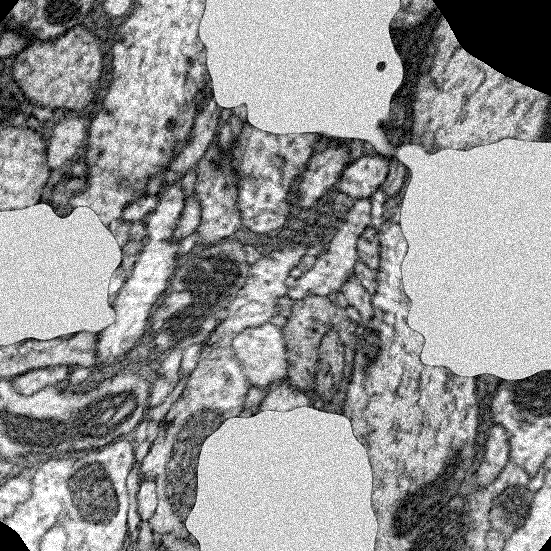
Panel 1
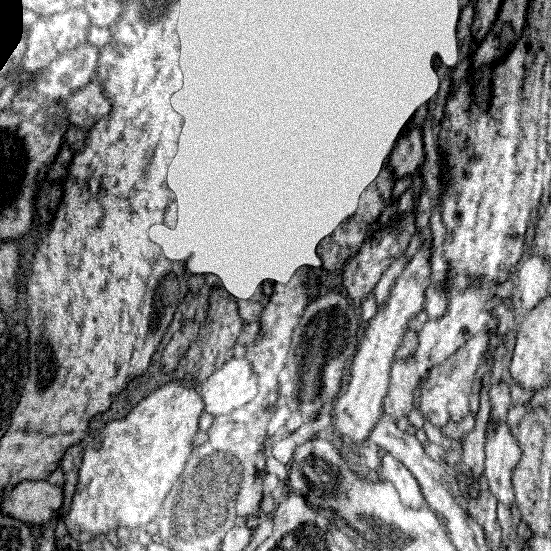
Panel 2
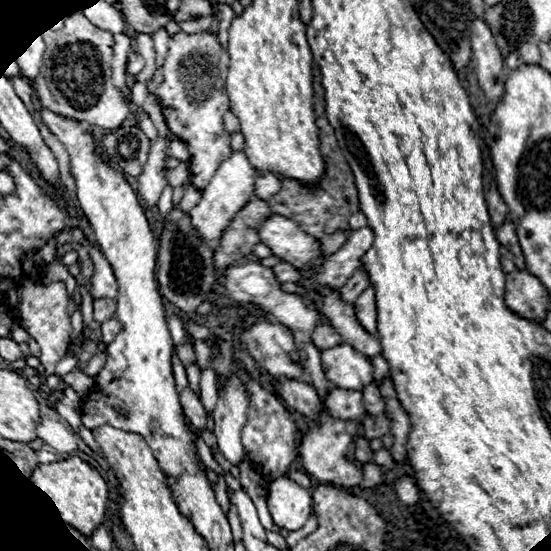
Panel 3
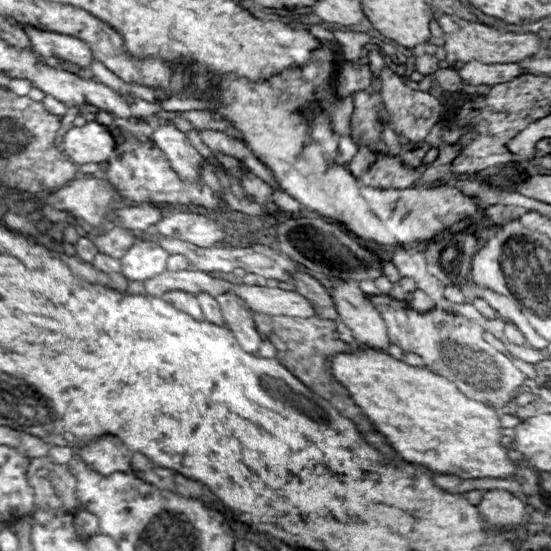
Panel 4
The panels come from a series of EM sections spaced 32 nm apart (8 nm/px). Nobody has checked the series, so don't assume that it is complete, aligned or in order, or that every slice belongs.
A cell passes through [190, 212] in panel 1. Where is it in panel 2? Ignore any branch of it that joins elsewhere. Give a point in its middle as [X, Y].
[383, 291]

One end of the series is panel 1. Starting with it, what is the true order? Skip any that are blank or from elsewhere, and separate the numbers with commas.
1, 2, 4, 3

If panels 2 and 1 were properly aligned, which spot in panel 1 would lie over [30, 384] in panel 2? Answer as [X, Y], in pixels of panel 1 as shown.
[415, 531]

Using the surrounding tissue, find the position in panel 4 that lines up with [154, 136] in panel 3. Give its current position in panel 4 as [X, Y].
[443, 294]

